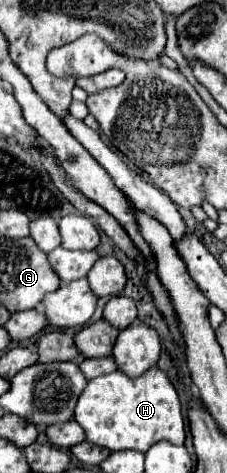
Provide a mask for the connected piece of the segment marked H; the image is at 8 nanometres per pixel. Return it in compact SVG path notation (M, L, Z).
M151 367L147 373L143 373L137 379L129 379L121 371L113 371L109 375L91 379L77 401L73 419L83 427L89 443L107 447L109 451L135 449L135 451L145 453L157 441L169 441L173 445L183 445L183 441L185 441L185 423L183 423L183 415L181 415L179 395L177 395L175 387L171 385L169 377L163 371L159 371L157 367Z

